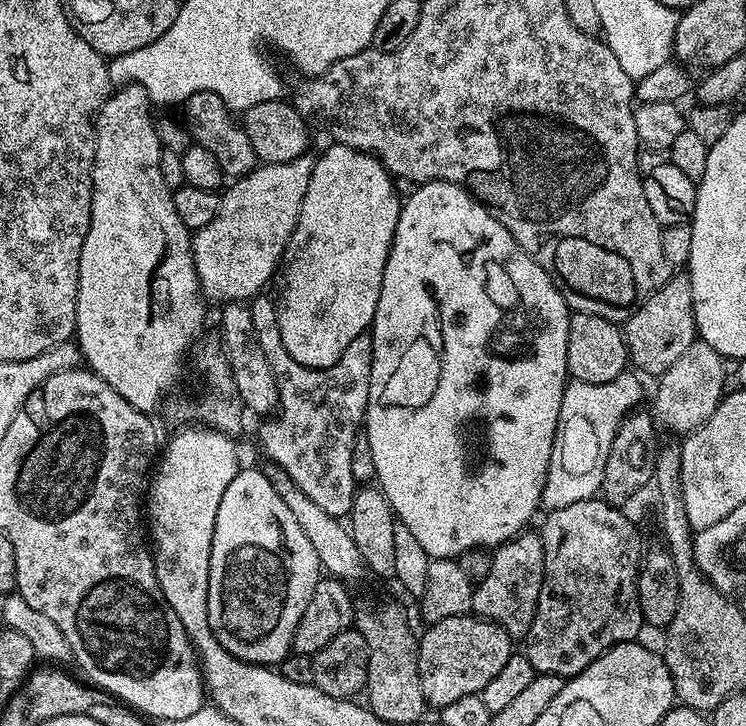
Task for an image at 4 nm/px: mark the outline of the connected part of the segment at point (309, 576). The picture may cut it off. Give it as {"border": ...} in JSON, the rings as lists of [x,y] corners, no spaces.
{"border":[[[241,467],[234,482],[230,482],[230,486],[226,486],[226,494],[222,494],[222,502],[218,502],[218,518],[214,526],[212,553],[210,554],[210,590],[208,591],[208,628],[214,639],[228,653],[238,660],[246,661],[247,664],[272,666],[285,660],[292,652],[292,639],[298,622],[314,594],[316,583],[321,579],[322,569],[318,554],[314,554],[314,546],[310,546],[310,538],[306,538],[306,534],[302,534],[302,526],[298,526],[298,518],[294,518],[294,514],[290,514],[290,506],[286,506],[286,502],[282,502],[282,498],[278,498],[278,490],[274,490],[274,486],[268,480],[267,471],[259,472],[256,468]]]}

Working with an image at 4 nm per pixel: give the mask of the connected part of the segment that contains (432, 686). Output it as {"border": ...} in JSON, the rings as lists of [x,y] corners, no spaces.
{"border":[[[475,614],[467,616],[455,616],[454,618],[442,618],[442,622],[434,622],[423,629],[419,637],[420,653],[418,654],[418,678],[422,682],[422,694],[424,695],[425,705],[434,706],[433,709],[439,710],[450,706],[450,702],[455,702],[457,698],[466,698],[466,694],[479,694],[506,666],[506,662],[514,654],[514,641],[511,636],[502,630],[493,620],[482,620]]]}

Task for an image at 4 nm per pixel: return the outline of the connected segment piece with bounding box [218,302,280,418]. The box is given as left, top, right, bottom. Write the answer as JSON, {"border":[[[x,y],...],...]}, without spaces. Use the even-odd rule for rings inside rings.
{"border":[[[228,302],[220,312],[220,333],[218,339],[224,345],[224,353],[230,362],[230,370],[234,374],[234,386],[238,390],[240,400],[249,413],[257,412],[260,418],[268,418],[277,411],[278,382],[274,378],[274,370],[270,370],[270,362],[266,354],[262,354],[262,346],[258,346],[258,338],[254,334],[254,318],[250,318],[248,304],[244,302]]]}

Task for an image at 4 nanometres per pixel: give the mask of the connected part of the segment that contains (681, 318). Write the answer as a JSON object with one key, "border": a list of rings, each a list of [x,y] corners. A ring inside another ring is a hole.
{"border":[[[687,274],[669,275],[667,282],[629,320],[623,321],[622,331],[631,367],[637,373],[658,378],[670,370],[670,366],[674,366],[674,362],[678,362],[698,339],[692,283]]]}

